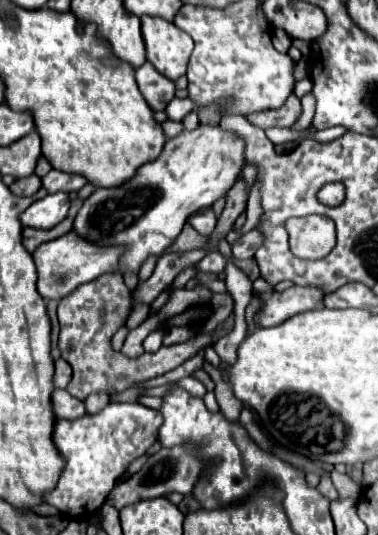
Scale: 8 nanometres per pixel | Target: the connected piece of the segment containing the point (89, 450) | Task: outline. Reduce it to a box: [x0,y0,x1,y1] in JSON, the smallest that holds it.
[44,402,162,518]

